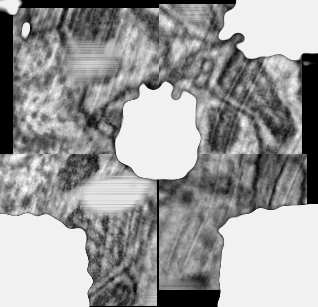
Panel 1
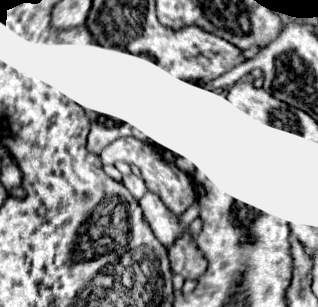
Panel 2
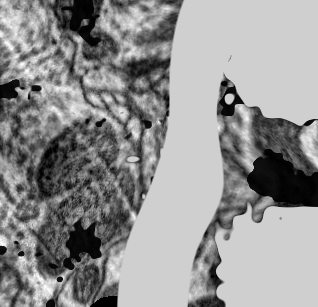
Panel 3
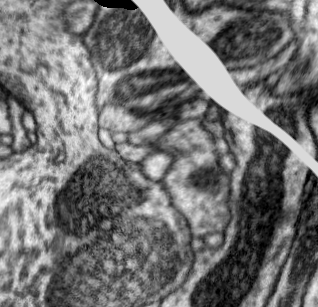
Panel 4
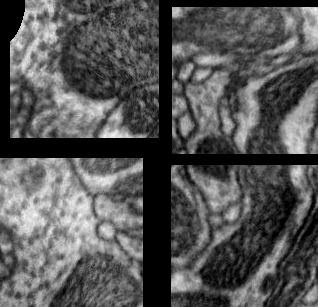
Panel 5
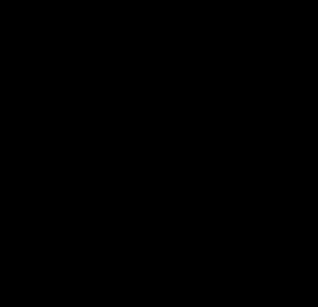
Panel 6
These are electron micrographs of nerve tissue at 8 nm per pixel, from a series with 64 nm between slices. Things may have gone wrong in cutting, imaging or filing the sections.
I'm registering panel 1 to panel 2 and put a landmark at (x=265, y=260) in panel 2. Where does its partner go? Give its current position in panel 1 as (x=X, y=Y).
(x=237, y=187)

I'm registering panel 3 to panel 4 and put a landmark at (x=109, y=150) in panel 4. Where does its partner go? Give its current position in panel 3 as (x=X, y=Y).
(x=104, y=107)

